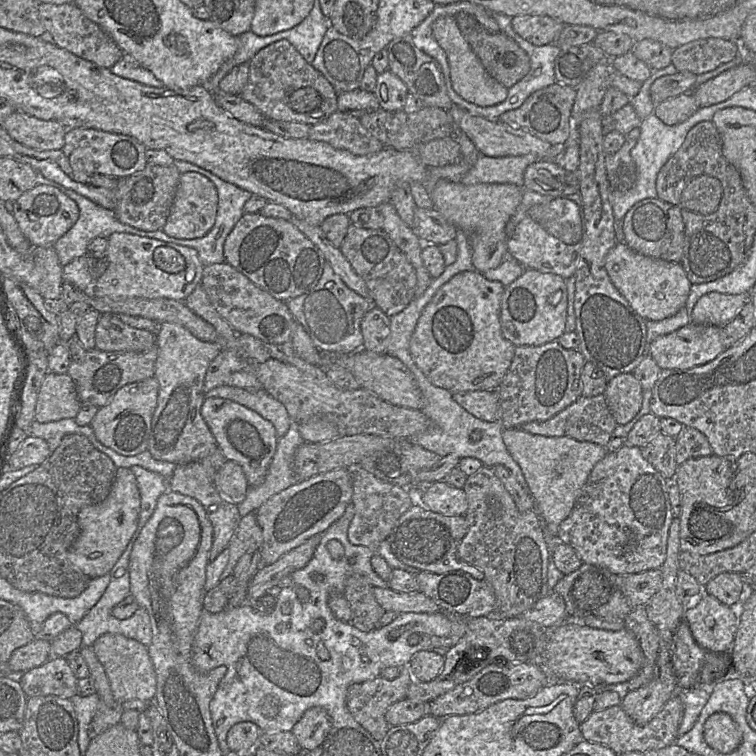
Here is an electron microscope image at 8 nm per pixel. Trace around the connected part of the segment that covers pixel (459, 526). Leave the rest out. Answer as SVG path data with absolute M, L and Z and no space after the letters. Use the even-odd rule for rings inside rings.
M415 504L400 516L386 540L398 560L420 572L444 574L460 570L477 580L483 580L483 572L462 561L457 554L458 546L467 531L468 525L464 516L446 516L432 512L421 504Z

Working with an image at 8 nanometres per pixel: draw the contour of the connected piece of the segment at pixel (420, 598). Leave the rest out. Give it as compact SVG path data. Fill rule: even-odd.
M374 588L374 596L385 611L396 613L436 613L440 607L422 592L401 593L386 588Z

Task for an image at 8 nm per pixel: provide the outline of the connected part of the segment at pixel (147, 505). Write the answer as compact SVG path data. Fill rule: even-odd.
M133 466L129 469L136 478L140 493L140 513L137 525L140 527L134 533L134 537L138 537L154 513L159 497L169 491L169 488L168 481L158 473L140 466Z

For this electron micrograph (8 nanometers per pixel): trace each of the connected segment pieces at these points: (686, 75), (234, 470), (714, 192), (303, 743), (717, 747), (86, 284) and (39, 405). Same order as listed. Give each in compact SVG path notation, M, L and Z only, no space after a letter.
M684 71L665 75L655 80L650 87L650 97L654 105L680 94L690 92L697 79L697 75Z
M224 461L218 468L214 483L218 491L234 504L241 503L248 492L249 485L243 469L234 461Z
M700 175L685 186L681 195L680 208L708 215L716 210L721 196L720 181L708 175Z
M312 707L304 712L291 732L300 751L310 751L322 747L330 729L331 720L327 712L320 707Z
M725 712L713 713L704 724L704 739L715 751L728 754L742 742L743 734L738 724Z
M81 256L62 267L63 282L68 282L84 293L90 293L94 282L101 276L107 266L106 260Z
M47 373L38 392L34 421L49 423L75 419L80 406L75 384L69 375Z

